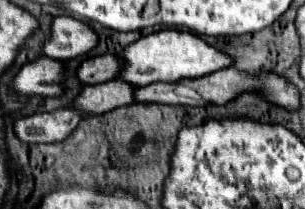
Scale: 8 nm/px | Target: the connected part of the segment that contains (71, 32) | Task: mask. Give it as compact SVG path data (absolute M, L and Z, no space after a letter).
M57 16L51 24L51 38L43 46L43 54L55 60L71 60L91 52L99 42L95 30L73 18L73 16Z

